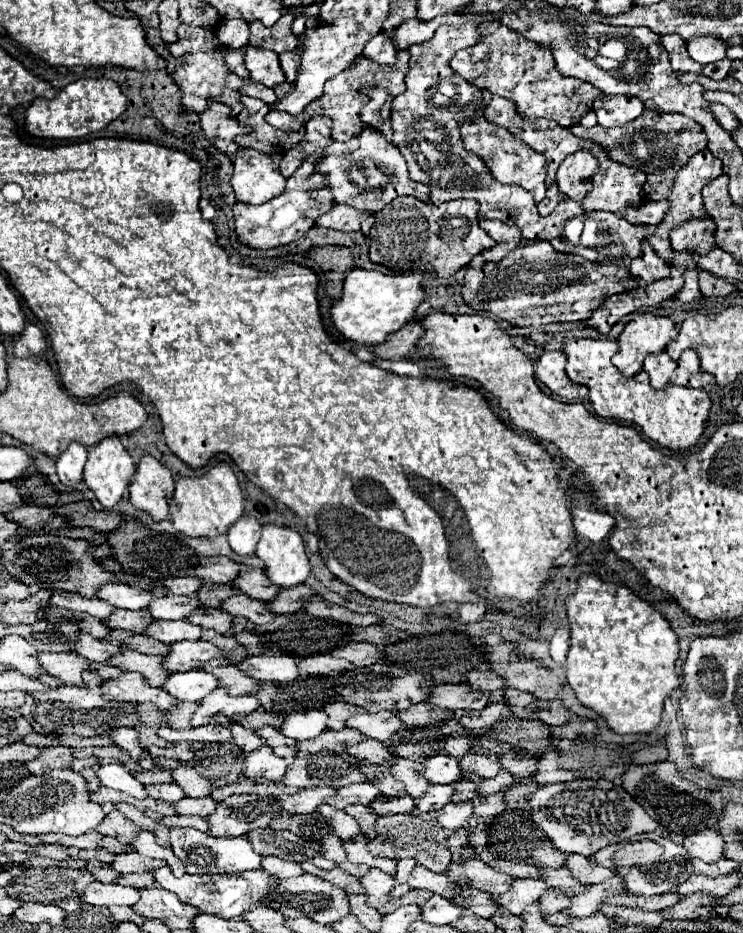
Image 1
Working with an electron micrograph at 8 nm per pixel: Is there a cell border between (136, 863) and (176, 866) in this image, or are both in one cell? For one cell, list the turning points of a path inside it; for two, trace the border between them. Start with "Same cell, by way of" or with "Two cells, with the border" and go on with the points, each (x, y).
Two cells, with the border (131, 850), (152, 859), (164, 860), (166, 862), (166, 865)

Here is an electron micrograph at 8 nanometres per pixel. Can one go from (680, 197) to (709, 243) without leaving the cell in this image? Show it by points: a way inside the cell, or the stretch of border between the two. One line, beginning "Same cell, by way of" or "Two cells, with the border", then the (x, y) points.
Two cells, with the border (673, 250), (670, 243), (670, 233), (672, 229), (679, 228), (680, 225), (685, 224), (685, 222), (688, 222), (689, 220), (708, 217)

